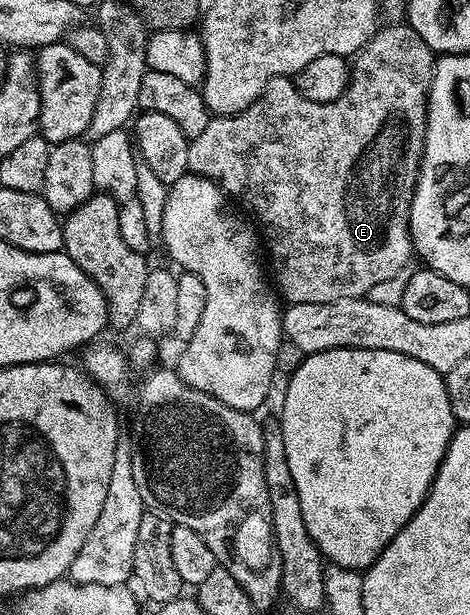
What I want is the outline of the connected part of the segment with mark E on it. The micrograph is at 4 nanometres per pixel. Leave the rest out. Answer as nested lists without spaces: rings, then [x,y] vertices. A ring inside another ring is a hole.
[[[400,22],[391,24],[388,28],[380,27],[354,57],[351,81],[347,83],[341,98],[333,102],[309,102],[309,98],[299,93],[294,79],[278,76],[267,83],[263,93],[244,112],[239,112],[236,116],[212,115],[205,131],[189,141],[188,169],[194,175],[215,181],[232,201],[240,200],[259,219],[258,227],[265,241],[265,252],[271,255],[271,268],[275,271],[273,284],[278,295],[287,304],[358,300],[366,297],[367,292],[373,290],[373,286],[385,282],[385,278],[393,278],[412,263],[411,199],[415,194],[415,183],[419,180],[419,168],[423,162],[423,144],[427,134],[427,96],[431,92],[436,59],[436,53],[431,51],[425,38],[421,38],[421,34],[417,34],[417,30],[413,30],[410,24]]]

